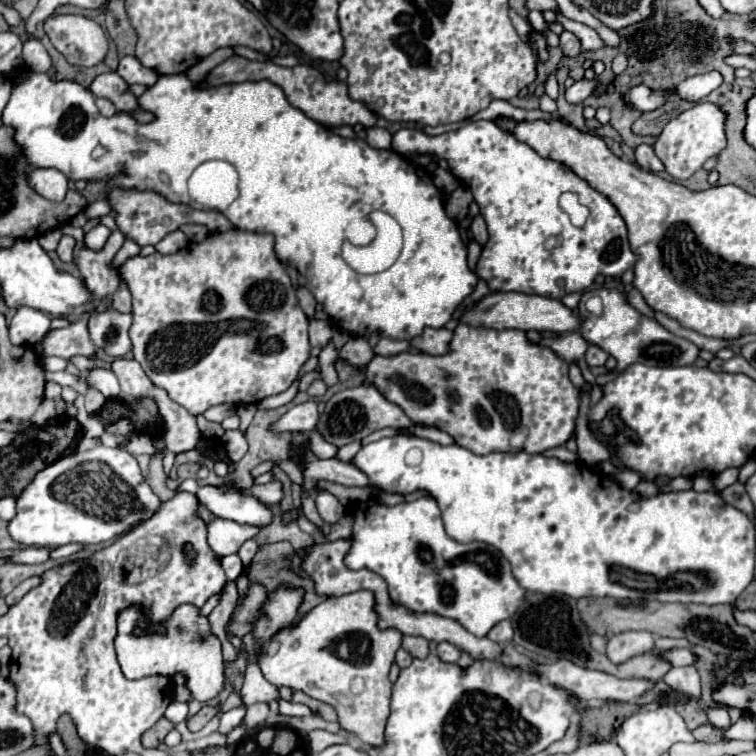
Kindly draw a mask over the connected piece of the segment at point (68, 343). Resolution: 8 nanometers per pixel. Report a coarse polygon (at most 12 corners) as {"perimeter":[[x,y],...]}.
{"perimeter":[[90,313],[42,337],[42,355],[94,355]]}

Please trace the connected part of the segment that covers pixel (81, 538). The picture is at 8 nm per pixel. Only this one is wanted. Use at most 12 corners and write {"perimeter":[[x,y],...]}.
{"perimeter":[[60,457],[16,497],[12,541],[50,549],[128,533],[160,497],[136,459]]}

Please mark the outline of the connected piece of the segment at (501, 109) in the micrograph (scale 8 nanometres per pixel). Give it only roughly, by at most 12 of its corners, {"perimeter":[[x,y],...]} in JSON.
{"perimeter":[[494,100],[471,120],[515,121],[563,119],[557,112],[524,110],[506,100]]}

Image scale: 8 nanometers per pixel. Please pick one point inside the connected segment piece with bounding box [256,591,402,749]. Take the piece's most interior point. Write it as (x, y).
(322, 654)

